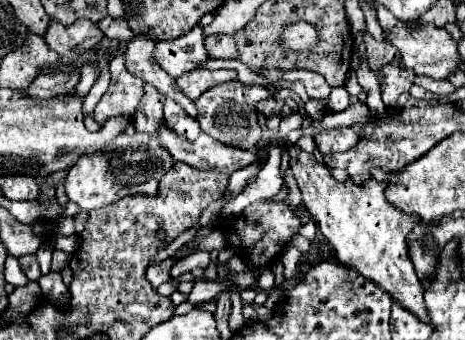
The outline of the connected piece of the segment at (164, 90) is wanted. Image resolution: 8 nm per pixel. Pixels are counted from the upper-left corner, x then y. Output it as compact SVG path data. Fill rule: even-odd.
M135 36L125 50L127 68L133 74L137 74L141 80L145 80L147 84L155 86L157 92L163 94L165 98L173 98L191 118L197 120L195 102L185 98L185 94L181 94L179 88L173 88L173 78L153 62L153 48L155 48L155 40Z

